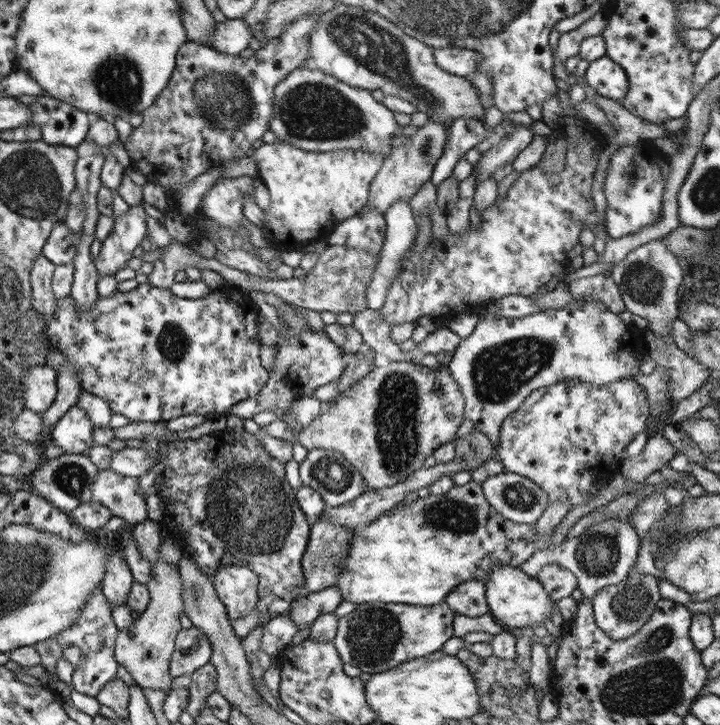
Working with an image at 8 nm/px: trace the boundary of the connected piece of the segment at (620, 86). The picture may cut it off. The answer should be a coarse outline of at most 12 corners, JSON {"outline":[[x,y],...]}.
{"outline":[[604,54],[588,62],[584,82],[614,101],[626,96],[625,71]]}

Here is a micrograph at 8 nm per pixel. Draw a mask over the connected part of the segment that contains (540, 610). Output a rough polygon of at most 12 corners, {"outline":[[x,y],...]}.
{"outline":[[509,565],[481,578],[488,613],[518,632],[551,618],[537,578]]}

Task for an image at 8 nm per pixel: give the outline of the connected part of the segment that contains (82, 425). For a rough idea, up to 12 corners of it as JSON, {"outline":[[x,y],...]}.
{"outline":[[73,405],[47,439],[65,453],[94,444],[89,418]]}

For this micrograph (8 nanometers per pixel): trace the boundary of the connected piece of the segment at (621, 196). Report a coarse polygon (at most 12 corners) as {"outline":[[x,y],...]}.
{"outline":[[648,140],[616,149],[605,173],[606,234],[659,216],[670,171]]}

